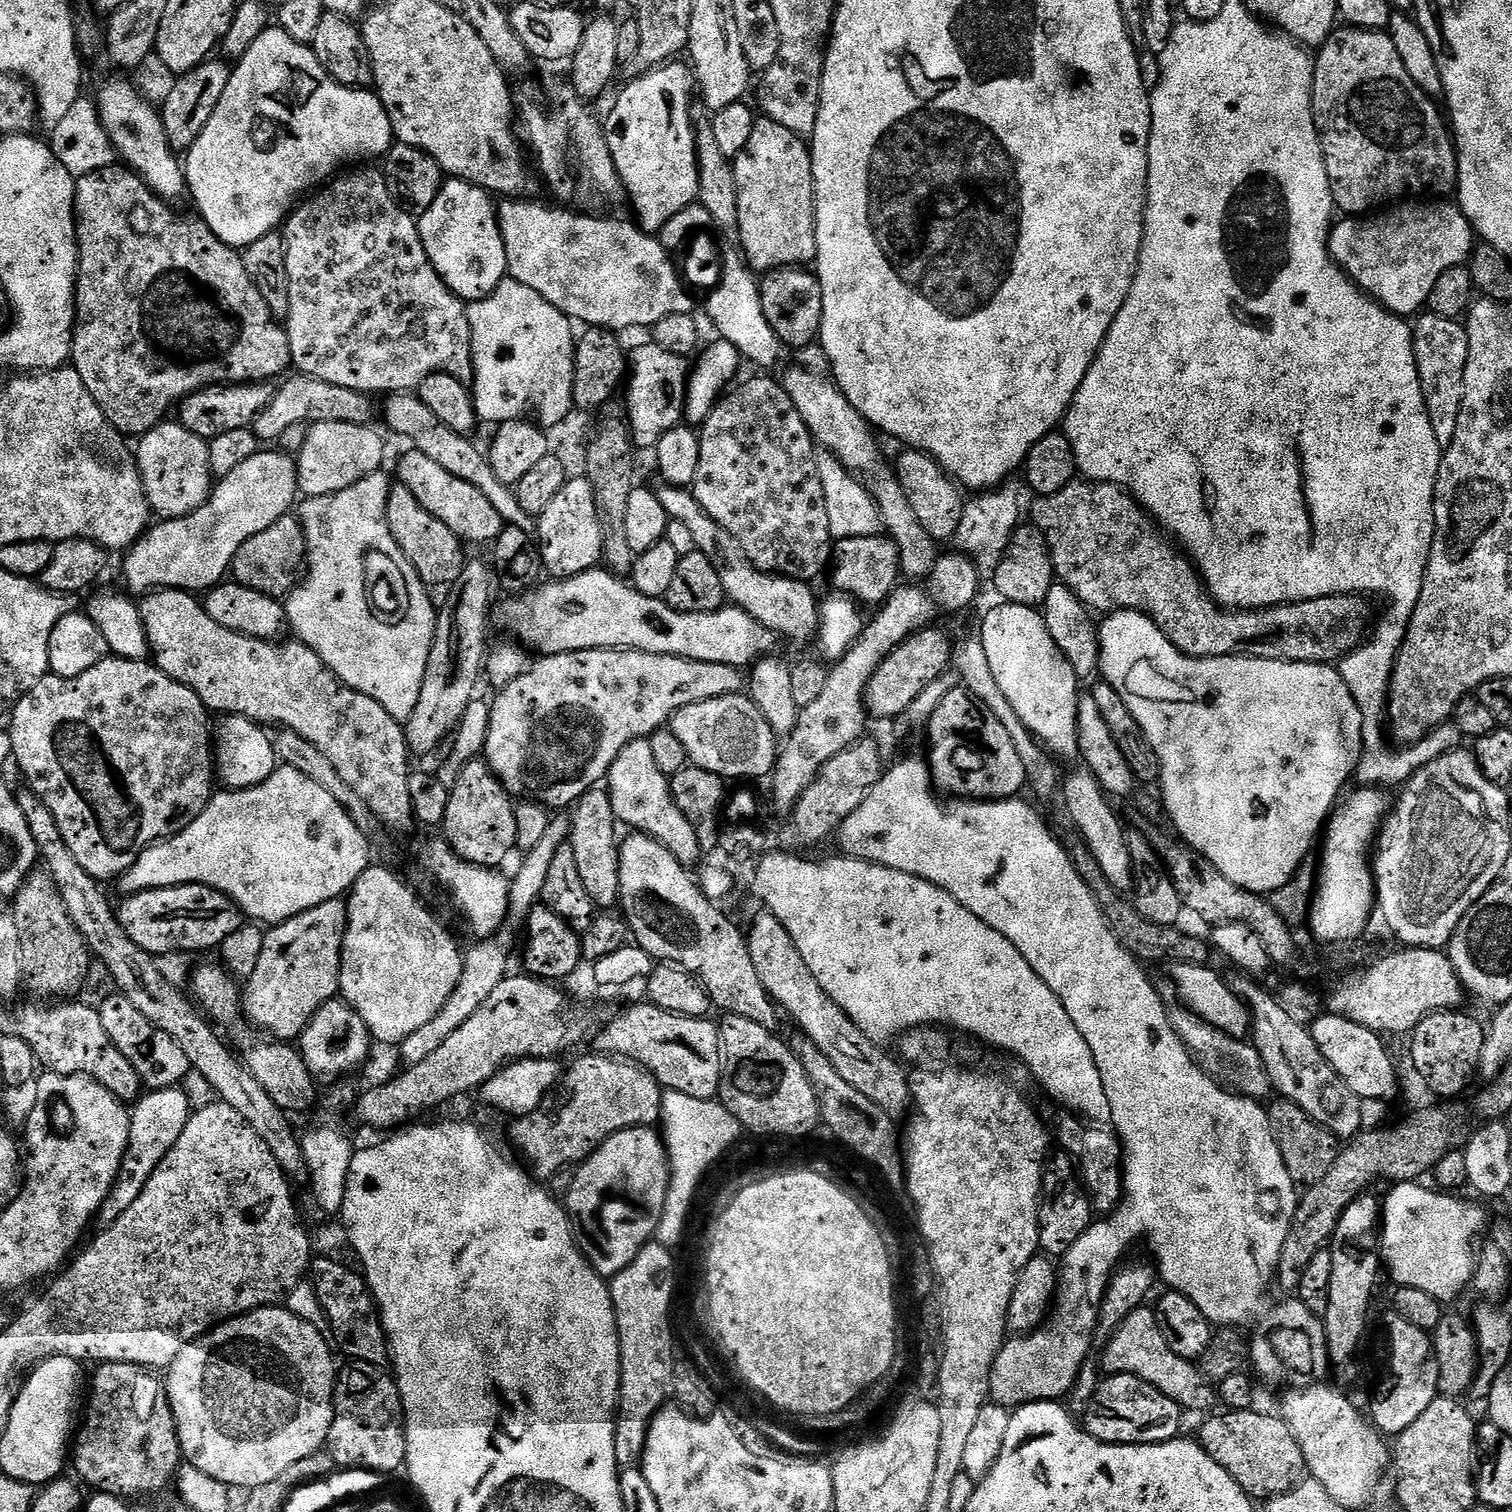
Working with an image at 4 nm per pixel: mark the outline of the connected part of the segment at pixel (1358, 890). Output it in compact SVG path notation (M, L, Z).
M1360 786L1355 790L1356 796L1333 811L1330 826L1322 832L1324 876L1315 877L1314 907L1306 917L1306 924L1316 931L1320 942L1360 940L1364 923L1371 918L1372 912L1374 916L1374 868L1370 863L1370 853L1382 821L1390 811L1390 800L1388 804L1388 796L1384 793L1387 791L1380 786Z

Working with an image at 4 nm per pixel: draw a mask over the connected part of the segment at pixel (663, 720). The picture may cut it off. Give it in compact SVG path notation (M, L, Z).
M632 648L563 652L557 656L540 656L537 661L517 680L495 693L496 701L492 700L490 704L489 732L482 756L509 796L527 798L548 810L564 810L564 807L575 805L582 794L607 777L614 758L622 754L627 744L665 727L682 706L710 698L735 696L746 688L745 673L734 666L646 654Z

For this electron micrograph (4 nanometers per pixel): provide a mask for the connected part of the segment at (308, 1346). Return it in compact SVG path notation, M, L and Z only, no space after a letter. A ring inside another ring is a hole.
M284 1306L257 1308L255 1312L223 1321L219 1326L205 1332L200 1339L188 1344L166 1369L168 1401L174 1414L183 1459L188 1464L198 1466L202 1474L210 1474L210 1478L229 1485L233 1489L251 1490L258 1486L266 1486L266 1482L274 1482L274 1478L278 1478L278 1474L283 1474L288 1467L294 1466L294 1462L302 1462L302 1458L310 1458L310 1454L321 1451L327 1445L330 1426L334 1422L332 1399L336 1393L338 1363L336 1364L335 1358L332 1357L333 1345L326 1339L325 1333L323 1331L320 1333L310 1321L303 1320L302 1317L295 1316L294 1313L287 1312L286 1309L280 1307Z

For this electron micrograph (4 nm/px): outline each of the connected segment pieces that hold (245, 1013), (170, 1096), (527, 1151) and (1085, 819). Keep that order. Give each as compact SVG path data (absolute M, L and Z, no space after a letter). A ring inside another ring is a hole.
M343 899L331 900L330 902L322 902L322 906L314 906L310 910L302 910L302 914L294 914L294 918L286 918L281 924L271 925L264 932L264 941L262 942L262 954L258 954L258 966L254 966L254 970L246 977L242 984L242 1016L246 1021L249 1020L253 1024L253 1029L259 1030L264 1034L271 1034L275 1039L281 1042L295 1041L308 1025L308 1019L318 1011L327 1000L337 999L340 991L340 954L342 952L342 942L344 941L344 925L348 921L348 913L346 904Z
M173 1086L148 1090L131 1105L128 1122L128 1148L124 1151L115 1183L108 1196L105 1197L104 1205L98 1213L100 1220L111 1222L127 1210L129 1202L140 1193L158 1162L170 1151L173 1142L182 1134L190 1115L188 1096L182 1089L183 1087Z
M603 1054L591 1055L578 1057L569 1068L567 1065L559 1083L548 1092L539 1107L533 1109L530 1114L511 1121L512 1144L528 1159L527 1167L537 1181L548 1182L544 1180L550 1179L555 1172L579 1165L595 1152L603 1140L608 1140L622 1130L656 1126L661 1123L662 1089L650 1073L623 1058Z
M1077 766L1072 773L1065 775L1062 780L1062 796L1064 792L1064 806L1069 816L1076 823L1079 837L1094 854L1094 862L1102 866L1102 874L1114 886L1116 891L1124 894L1132 887L1132 867L1130 866L1130 852L1128 850L1128 839L1126 827L1116 817L1112 809L1110 798L1104 787L1098 782L1098 778L1086 767Z

